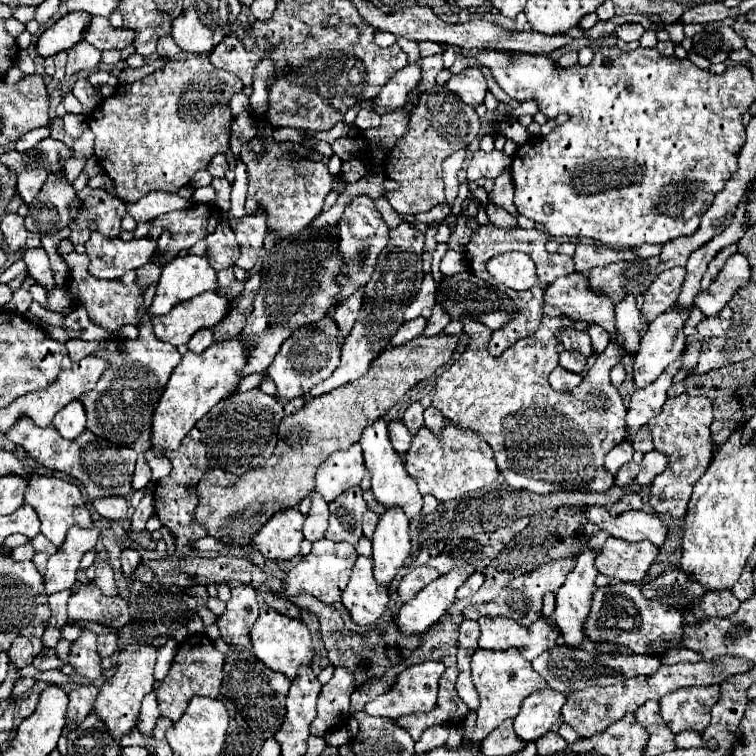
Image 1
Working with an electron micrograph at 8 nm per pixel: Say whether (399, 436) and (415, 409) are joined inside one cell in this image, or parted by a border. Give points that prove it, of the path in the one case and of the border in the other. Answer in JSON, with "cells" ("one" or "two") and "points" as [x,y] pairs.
{"cells":"two","points":[[401,420],[404,423],[404,426],[406,426],[406,428],[410,431],[410,434],[413,437]]}

